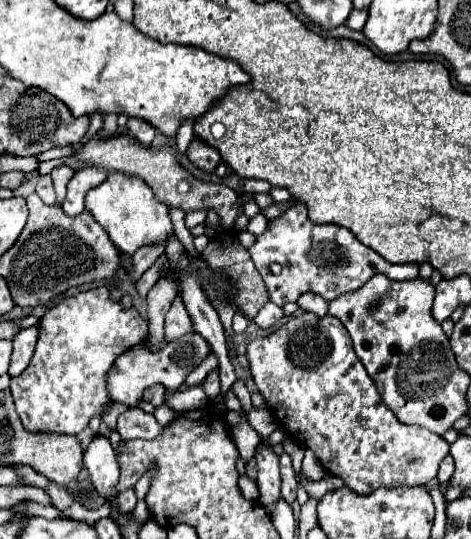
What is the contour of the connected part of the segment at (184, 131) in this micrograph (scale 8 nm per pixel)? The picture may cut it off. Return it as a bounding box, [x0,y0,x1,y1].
[176,118,194,152]

